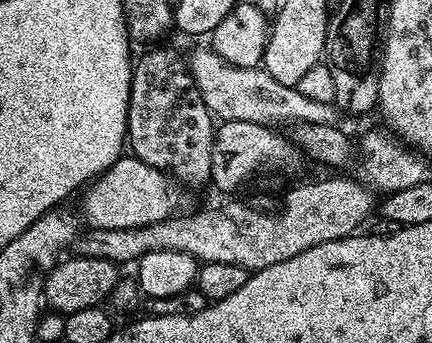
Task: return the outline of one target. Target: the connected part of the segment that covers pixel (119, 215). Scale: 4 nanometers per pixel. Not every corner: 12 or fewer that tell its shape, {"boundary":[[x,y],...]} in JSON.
{"boundary":[[123,155],[81,194],[90,229],[171,220],[179,186]]}

